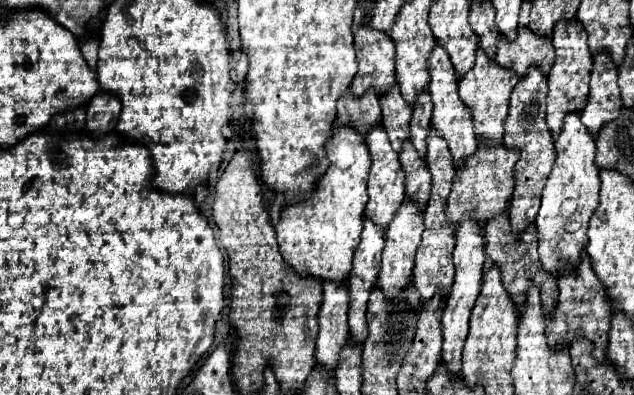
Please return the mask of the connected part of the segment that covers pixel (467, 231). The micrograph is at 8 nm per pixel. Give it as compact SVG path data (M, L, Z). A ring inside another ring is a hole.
M466 219L462 221L458 233L456 233L456 249L454 249L454 267L456 267L456 277L454 285L450 291L450 297L446 299L446 307L442 313L442 363L450 371L450 375L460 377L460 367L462 367L462 347L468 335L468 321L472 313L472 305L476 303L476 297L480 295L480 283L482 283L482 267L484 267L484 235L480 227Z

